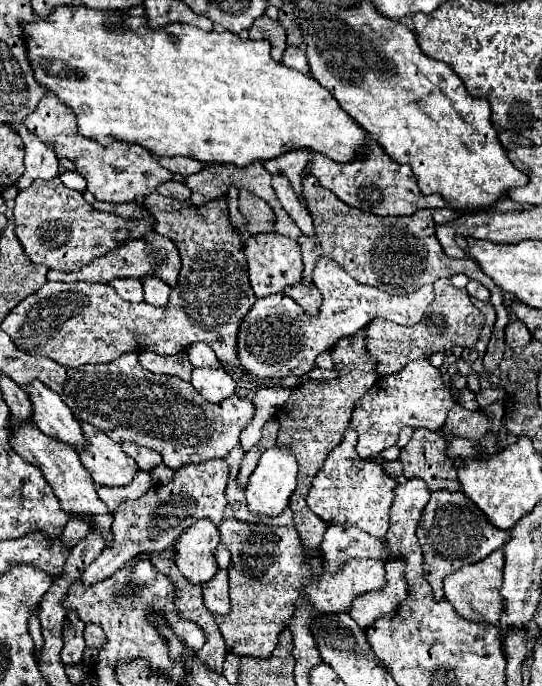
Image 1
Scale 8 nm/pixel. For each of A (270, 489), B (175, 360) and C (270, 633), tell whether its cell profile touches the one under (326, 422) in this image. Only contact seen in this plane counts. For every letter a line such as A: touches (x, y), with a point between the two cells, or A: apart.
A: touches (297, 470)
B: apart
C: touches (309, 552)

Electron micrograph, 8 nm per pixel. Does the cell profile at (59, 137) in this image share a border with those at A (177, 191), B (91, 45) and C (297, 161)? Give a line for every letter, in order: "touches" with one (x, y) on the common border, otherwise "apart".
A: touches (162, 183)
B: touches (94, 139)
C: apart

